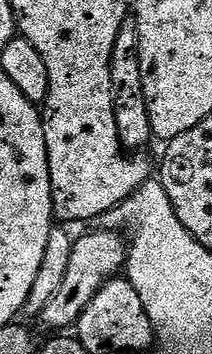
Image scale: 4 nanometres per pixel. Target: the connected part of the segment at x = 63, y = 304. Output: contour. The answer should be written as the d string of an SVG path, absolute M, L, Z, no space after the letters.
M94 230L75 239L73 253L69 256L69 270L65 272L61 290L53 293L53 301L49 301L49 305L45 305L43 312L37 316L38 322L43 322L51 333L63 333L74 328L89 301L93 301L96 293L124 270L128 240L122 239L119 231Z

